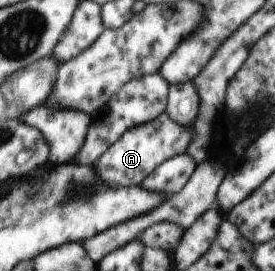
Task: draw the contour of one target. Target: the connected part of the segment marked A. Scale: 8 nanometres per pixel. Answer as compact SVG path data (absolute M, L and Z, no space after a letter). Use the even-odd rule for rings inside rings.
M166 112L146 124L127 130L110 148L98 164L93 164L98 178L108 186L136 186L159 165L169 158L188 152L194 136L194 122L190 126L180 126Z

